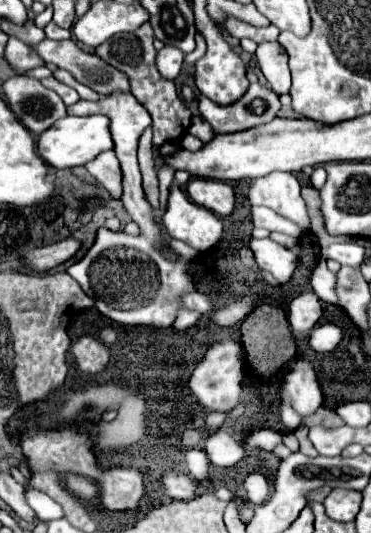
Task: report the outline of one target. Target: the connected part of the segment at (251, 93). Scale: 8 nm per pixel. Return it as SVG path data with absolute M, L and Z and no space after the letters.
M259 82L251 84L247 94L235 106L217 106L205 96L199 96L199 112L217 134L249 130L271 122L281 108L279 96Z

